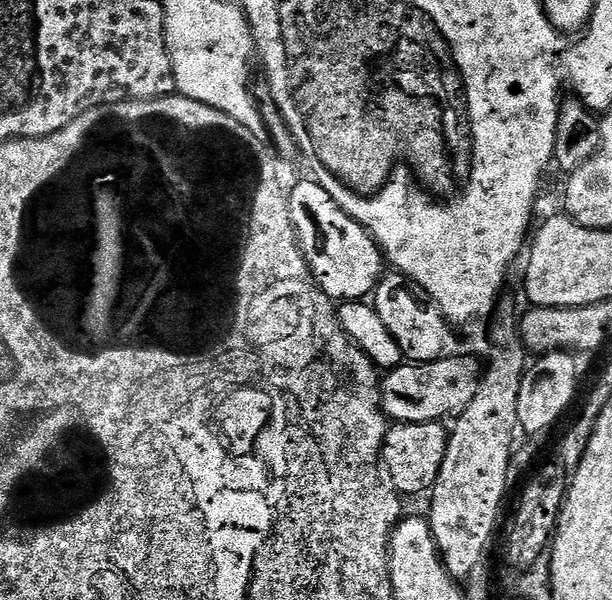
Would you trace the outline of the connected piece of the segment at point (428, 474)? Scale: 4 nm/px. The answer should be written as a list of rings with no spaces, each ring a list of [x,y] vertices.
[[[440,422],[421,424],[393,423],[384,439],[382,468],[401,497],[420,496],[436,484],[448,449],[449,429]]]

